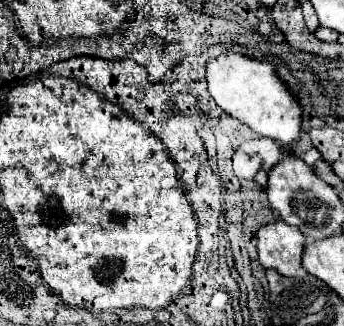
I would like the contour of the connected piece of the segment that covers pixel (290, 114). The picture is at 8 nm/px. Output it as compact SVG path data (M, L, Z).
M228 52L208 62L206 80L208 80L208 92L214 98L214 102L230 116L248 124L254 132L280 142L284 148L290 148L292 142L298 138L302 108L294 100L294 96L286 90L282 80L276 76L272 64Z

